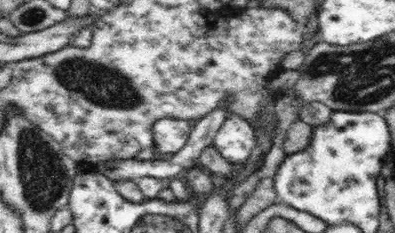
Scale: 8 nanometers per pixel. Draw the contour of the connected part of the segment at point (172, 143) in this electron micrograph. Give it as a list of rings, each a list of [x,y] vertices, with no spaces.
[[[163,117],[153,123],[152,135],[155,151],[163,153],[176,153],[187,142],[191,126],[188,120]]]

